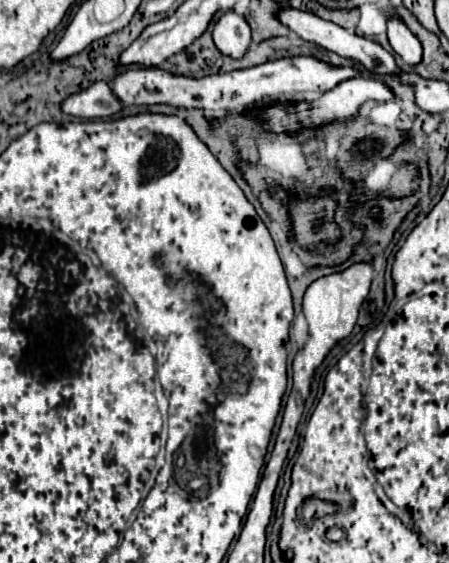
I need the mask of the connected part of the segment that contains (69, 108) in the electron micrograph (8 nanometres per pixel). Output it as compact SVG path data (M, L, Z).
M106 81L94 83L90 89L70 95L62 103L64 113L80 119L104 119L104 117L116 115L120 109L122 109L122 103L112 93L110 83Z

